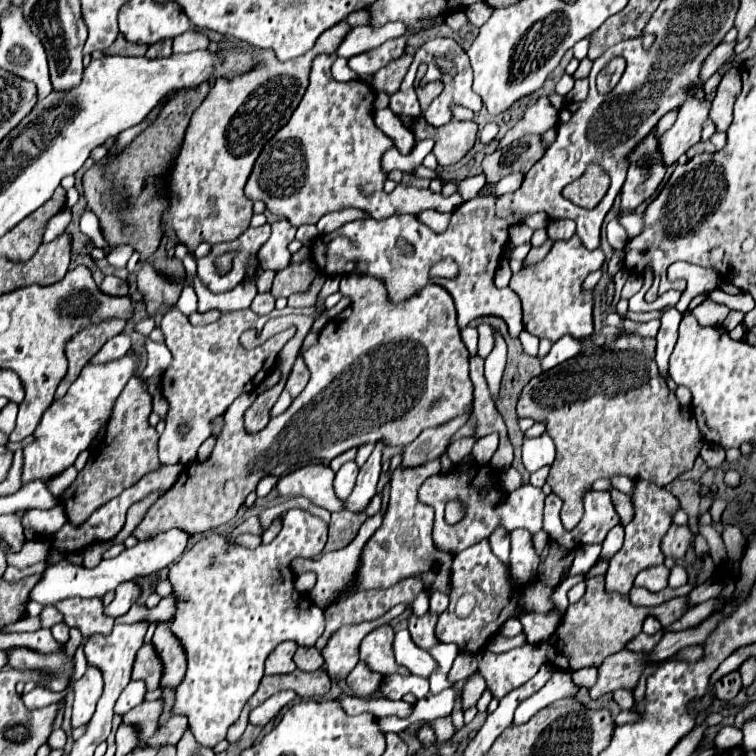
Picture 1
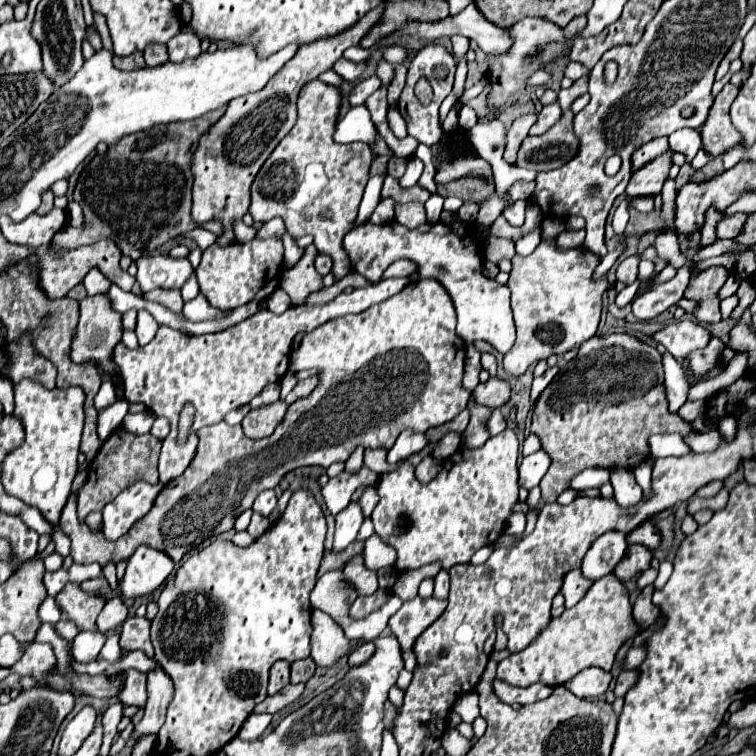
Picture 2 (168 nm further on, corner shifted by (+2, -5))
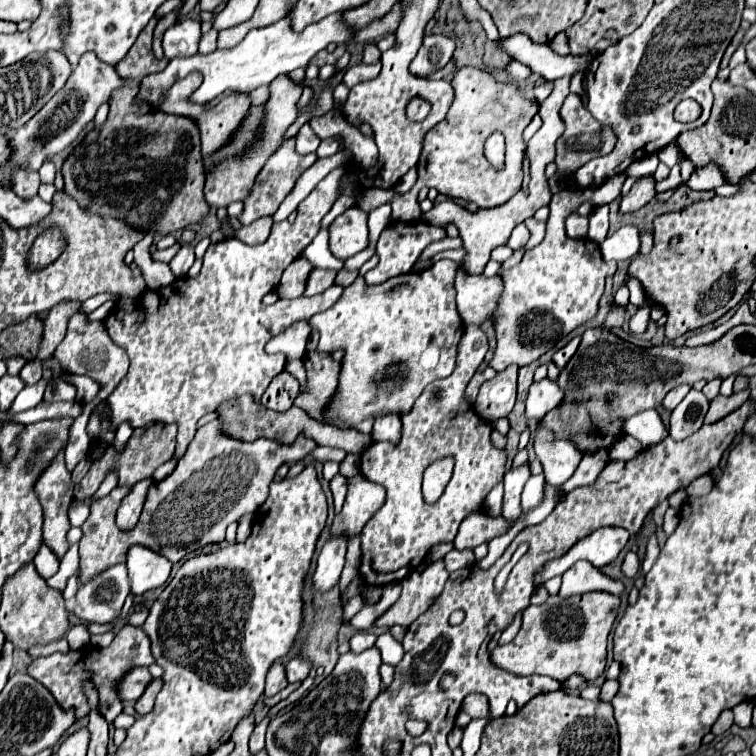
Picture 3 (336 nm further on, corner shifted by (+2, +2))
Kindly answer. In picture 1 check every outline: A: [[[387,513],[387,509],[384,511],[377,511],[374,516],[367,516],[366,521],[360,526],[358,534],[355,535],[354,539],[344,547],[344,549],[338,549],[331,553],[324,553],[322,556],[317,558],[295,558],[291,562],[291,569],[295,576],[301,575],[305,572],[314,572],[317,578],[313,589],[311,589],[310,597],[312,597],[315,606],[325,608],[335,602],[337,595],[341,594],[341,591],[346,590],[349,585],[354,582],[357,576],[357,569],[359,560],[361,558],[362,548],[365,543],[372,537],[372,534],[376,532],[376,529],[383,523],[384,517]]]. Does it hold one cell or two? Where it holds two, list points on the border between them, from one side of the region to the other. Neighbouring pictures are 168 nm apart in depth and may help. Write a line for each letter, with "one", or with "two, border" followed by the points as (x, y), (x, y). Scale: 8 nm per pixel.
A: one

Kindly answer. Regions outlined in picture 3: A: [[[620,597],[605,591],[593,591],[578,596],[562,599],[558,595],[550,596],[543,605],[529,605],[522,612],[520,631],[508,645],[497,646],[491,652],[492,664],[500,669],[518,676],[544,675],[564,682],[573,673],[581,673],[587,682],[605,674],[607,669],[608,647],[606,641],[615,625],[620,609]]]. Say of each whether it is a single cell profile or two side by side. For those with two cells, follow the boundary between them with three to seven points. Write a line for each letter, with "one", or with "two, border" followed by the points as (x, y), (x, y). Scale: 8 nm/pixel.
A: one

